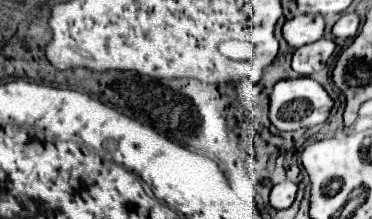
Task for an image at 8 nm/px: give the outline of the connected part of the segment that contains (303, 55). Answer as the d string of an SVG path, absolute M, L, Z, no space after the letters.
M320 38L312 44L296 48L292 58L292 68L300 76L310 76L314 72L320 72L326 66L328 58L334 54L334 50L336 50L336 42L330 38Z

